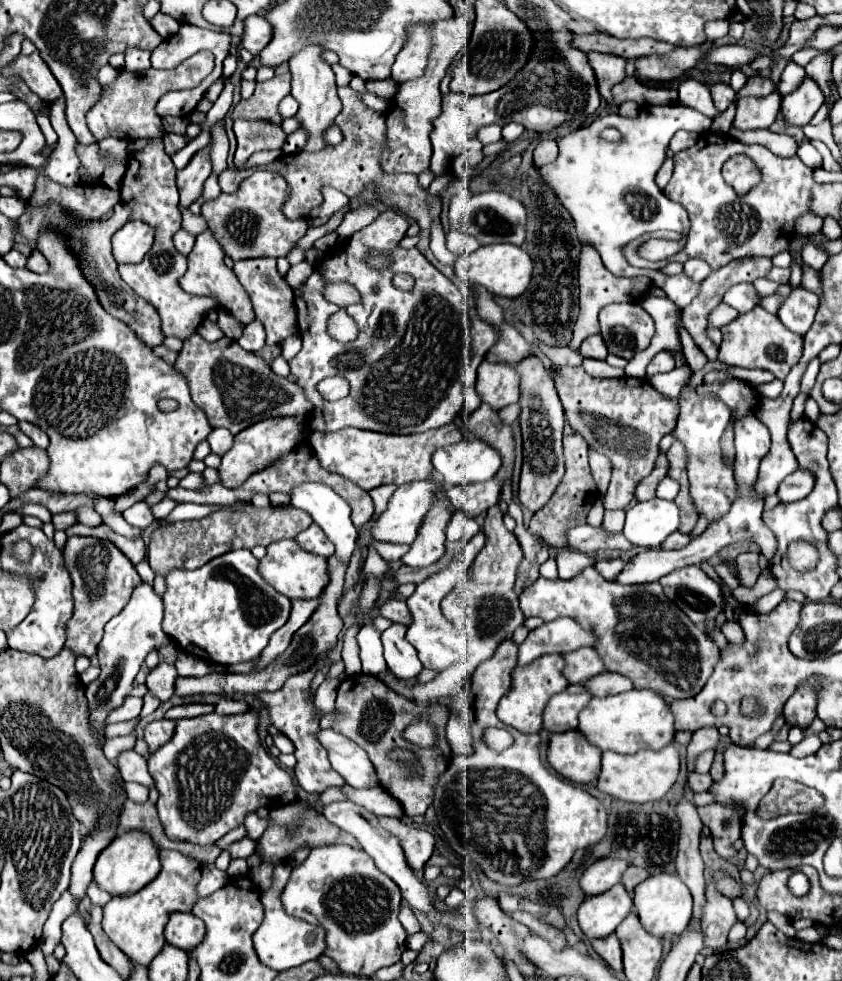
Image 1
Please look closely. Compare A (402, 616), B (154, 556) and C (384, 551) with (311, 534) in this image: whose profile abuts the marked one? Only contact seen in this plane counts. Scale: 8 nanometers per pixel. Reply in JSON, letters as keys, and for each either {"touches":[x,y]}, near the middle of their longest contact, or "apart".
{"A":"apart","B":{"touches":[302,530]},"C":"apart"}

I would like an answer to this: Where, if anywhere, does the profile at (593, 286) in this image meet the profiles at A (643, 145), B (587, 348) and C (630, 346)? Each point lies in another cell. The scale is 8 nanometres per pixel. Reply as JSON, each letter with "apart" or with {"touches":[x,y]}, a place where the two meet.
{"A":{"touches":[611,271]},"B":{"touches":[587,338]},"C":{"touches":[612,303]}}

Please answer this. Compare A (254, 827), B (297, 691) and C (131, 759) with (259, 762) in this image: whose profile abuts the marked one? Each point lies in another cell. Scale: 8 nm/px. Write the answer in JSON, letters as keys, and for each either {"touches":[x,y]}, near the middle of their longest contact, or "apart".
{"A":{"touches":[246,816]},"B":{"touches":[294,778]},"C":{"touches":[148,771]}}

